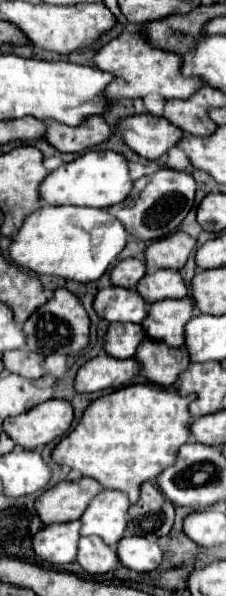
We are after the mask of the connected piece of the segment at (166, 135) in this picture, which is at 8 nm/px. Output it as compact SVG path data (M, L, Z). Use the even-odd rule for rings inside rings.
M137 114L121 120L121 130L129 148L147 160L161 158L185 136L185 132L167 122L167 118L151 114Z

